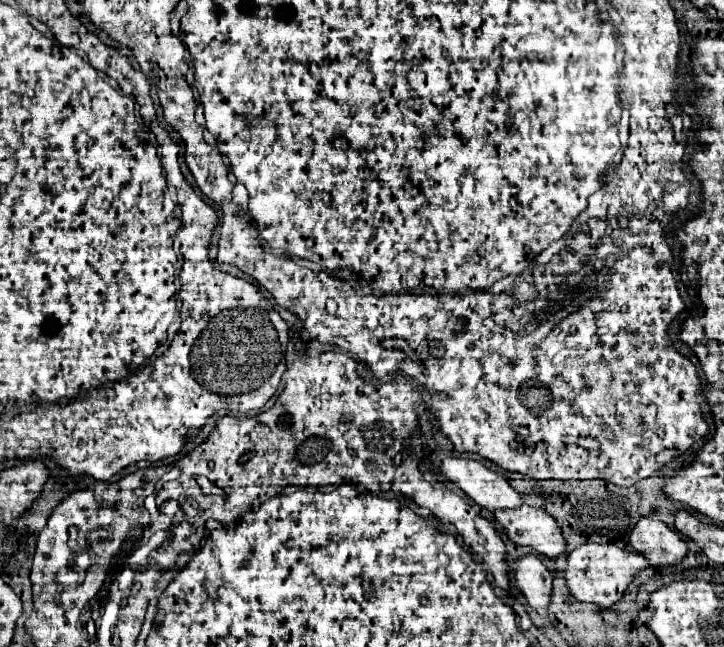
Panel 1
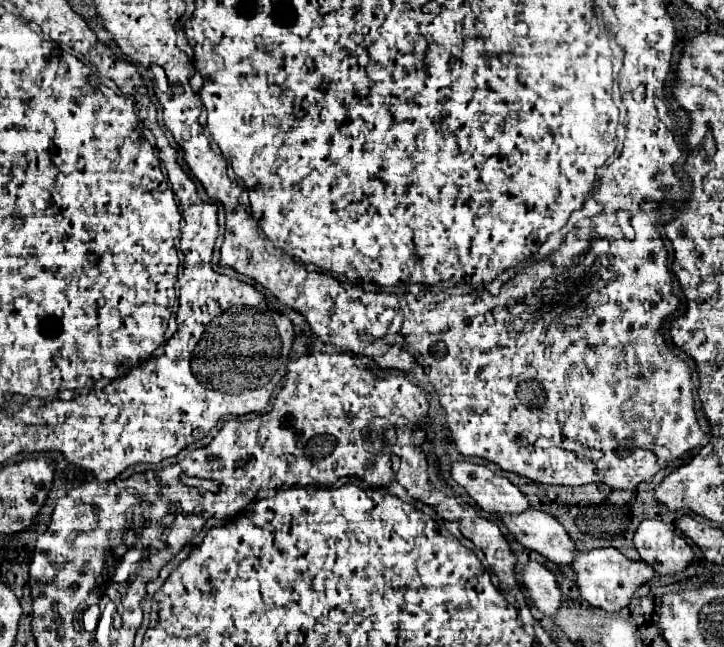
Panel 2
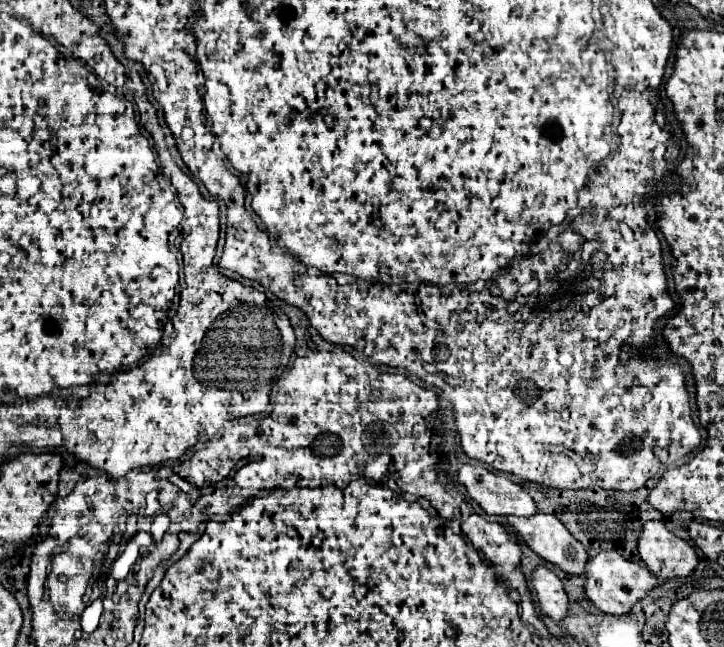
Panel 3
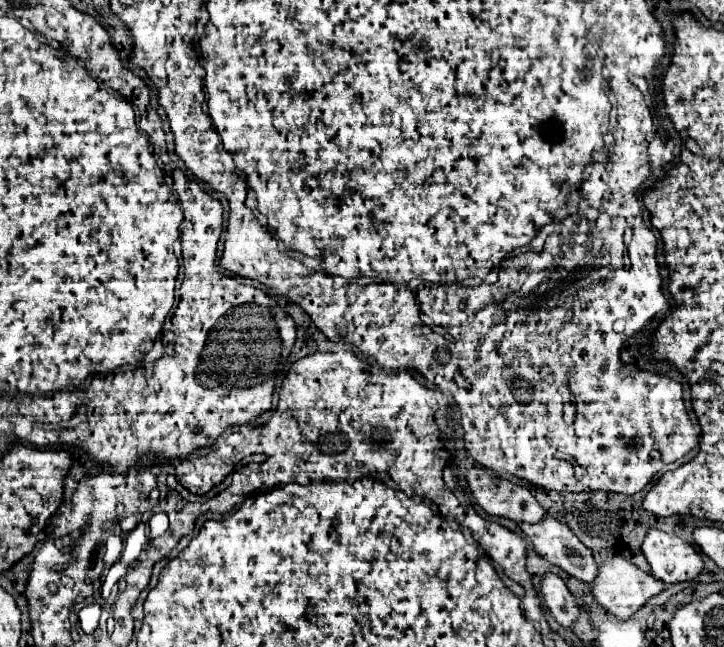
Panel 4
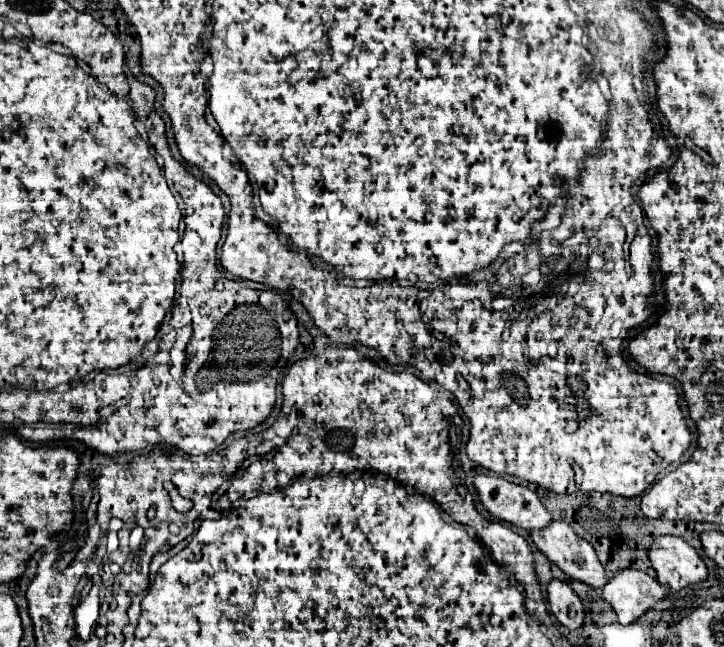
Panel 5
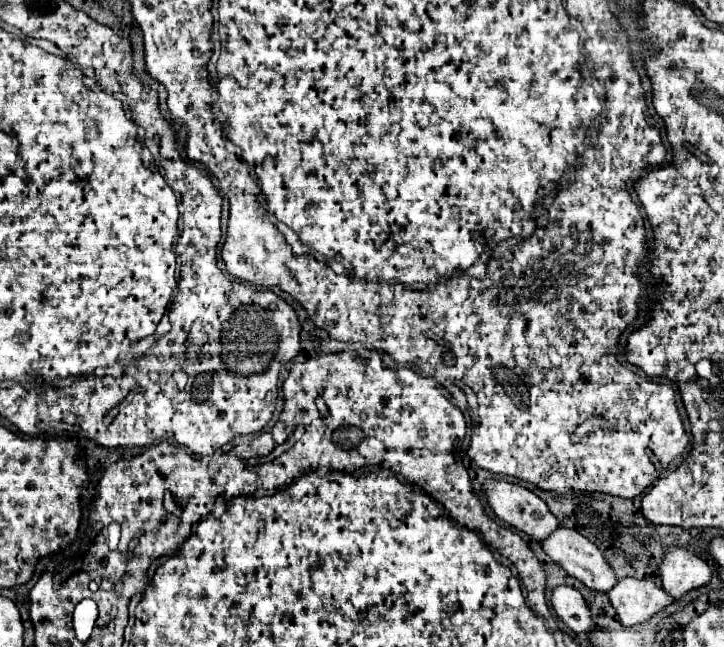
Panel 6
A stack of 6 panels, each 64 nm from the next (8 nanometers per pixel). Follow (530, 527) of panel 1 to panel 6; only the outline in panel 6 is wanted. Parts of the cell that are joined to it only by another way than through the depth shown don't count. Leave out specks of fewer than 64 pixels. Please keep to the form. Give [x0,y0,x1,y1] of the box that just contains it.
[540,526,618,592]

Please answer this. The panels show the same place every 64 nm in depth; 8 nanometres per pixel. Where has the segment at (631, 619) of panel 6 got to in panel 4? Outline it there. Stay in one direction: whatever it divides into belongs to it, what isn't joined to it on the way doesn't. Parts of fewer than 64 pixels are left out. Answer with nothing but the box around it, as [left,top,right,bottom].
[592,554,664,620]

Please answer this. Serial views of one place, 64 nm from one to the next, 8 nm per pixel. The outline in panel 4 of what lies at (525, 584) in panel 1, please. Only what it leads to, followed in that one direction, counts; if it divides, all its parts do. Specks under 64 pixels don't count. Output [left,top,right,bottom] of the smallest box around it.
[540,572,578,628]

